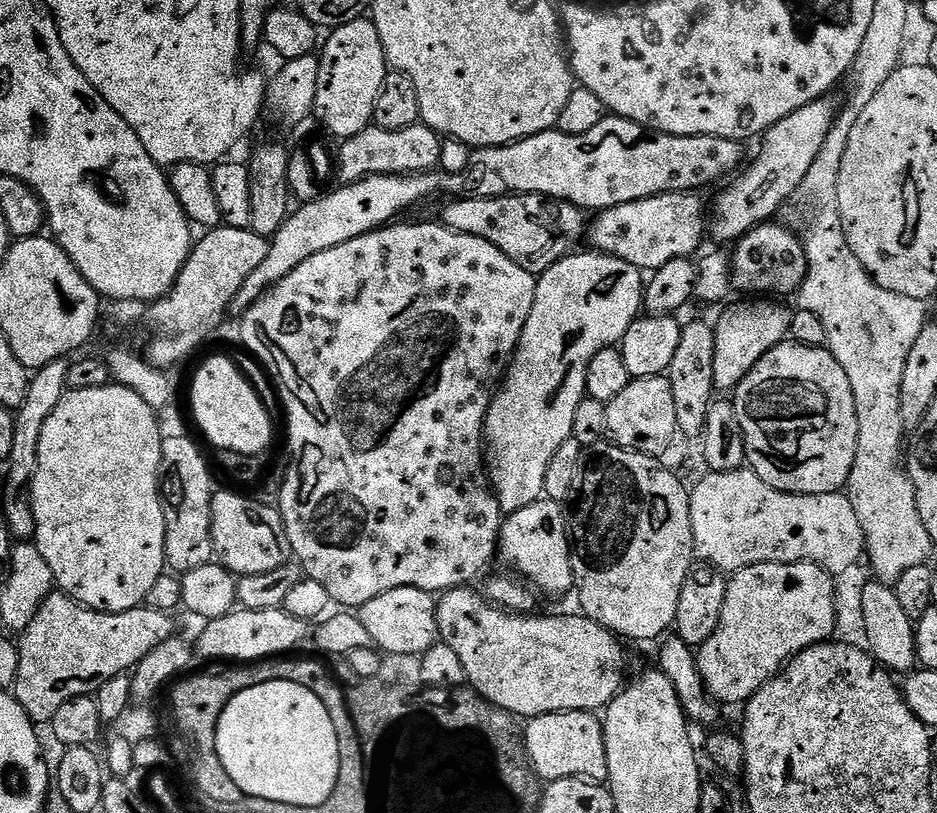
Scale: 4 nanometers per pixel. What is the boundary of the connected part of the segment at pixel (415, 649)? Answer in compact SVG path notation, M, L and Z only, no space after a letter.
M417 588L386 590L386 594L378 594L378 598L370 598L370 602L363 604L358 609L358 615L373 645L381 653L419 658L426 650L430 650L432 644L437 643L436 600L433 593Z

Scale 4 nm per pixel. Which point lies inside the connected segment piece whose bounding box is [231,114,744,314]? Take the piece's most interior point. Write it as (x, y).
(619, 161)

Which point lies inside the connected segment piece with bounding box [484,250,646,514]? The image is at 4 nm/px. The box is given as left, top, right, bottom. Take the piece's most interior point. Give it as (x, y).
(584, 303)

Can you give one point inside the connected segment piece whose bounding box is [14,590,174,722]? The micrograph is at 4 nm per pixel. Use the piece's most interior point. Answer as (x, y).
(68, 651)

